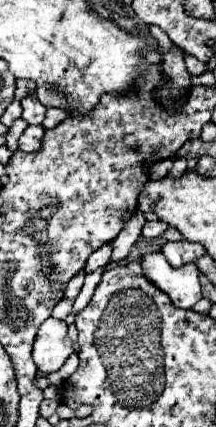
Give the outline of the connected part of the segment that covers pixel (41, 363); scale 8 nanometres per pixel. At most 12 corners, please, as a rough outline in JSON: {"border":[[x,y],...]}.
{"border":[[50,317],[32,355],[44,375],[58,371],[74,347],[68,325]]}

